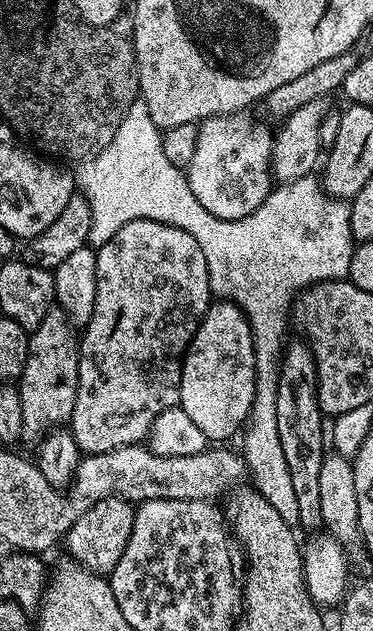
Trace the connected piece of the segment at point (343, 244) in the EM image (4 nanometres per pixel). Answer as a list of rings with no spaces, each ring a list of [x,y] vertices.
[[[141,98],[126,105],[113,134],[113,142],[100,148],[80,168],[83,169],[77,172],[77,188],[89,202],[91,211],[91,229],[87,239],[90,247],[98,250],[102,244],[109,242],[109,238],[113,238],[113,234],[117,234],[117,230],[121,230],[121,226],[134,220],[152,220],[177,226],[197,238],[197,246],[201,246],[205,254],[212,293],[216,297],[234,302],[246,314],[247,321],[251,324],[255,351],[255,397],[251,403],[251,414],[247,417],[245,431],[242,433],[244,436],[241,455],[247,463],[253,487],[263,495],[265,502],[269,502],[269,506],[273,506],[273,510],[277,510],[277,514],[281,514],[287,524],[298,525],[297,497],[293,491],[285,454],[281,450],[281,438],[277,438],[277,382],[285,347],[283,335],[287,332],[287,324],[289,328],[293,305],[304,288],[320,284],[322,280],[342,280],[346,277],[353,247],[350,203],[329,195],[322,183],[314,175],[310,175],[286,181],[282,186],[276,187],[260,208],[240,220],[222,220],[209,214],[209,210],[205,210],[205,206],[197,202],[193,190],[189,190],[186,171],[173,166],[173,162],[165,158],[163,132],[155,125],[153,118],[149,118],[149,106],[145,106]]]

